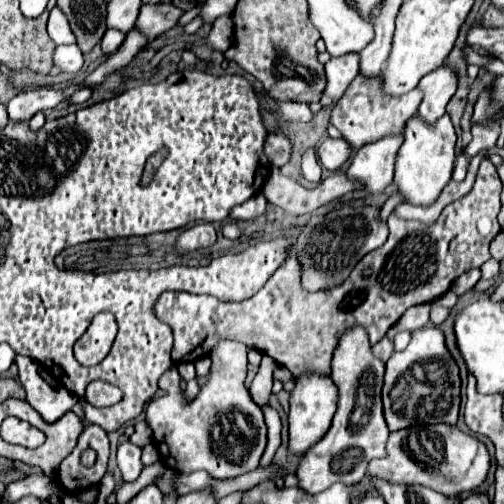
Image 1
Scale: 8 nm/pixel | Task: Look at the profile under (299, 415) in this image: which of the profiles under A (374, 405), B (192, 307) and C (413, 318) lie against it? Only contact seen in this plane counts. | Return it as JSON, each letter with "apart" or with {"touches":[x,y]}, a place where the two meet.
{"A":{"touches":[332,417]},"B":{"touches":[313,370]},"C":"apart"}

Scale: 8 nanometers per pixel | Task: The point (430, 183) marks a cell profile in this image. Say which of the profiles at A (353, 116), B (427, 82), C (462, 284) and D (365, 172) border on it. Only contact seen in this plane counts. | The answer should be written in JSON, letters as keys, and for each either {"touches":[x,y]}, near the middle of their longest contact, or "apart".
{"A":{"touches":[406,121]},"B":{"touches":[429,122]},"C":"apart","D":{"touches":[396,157]}}

